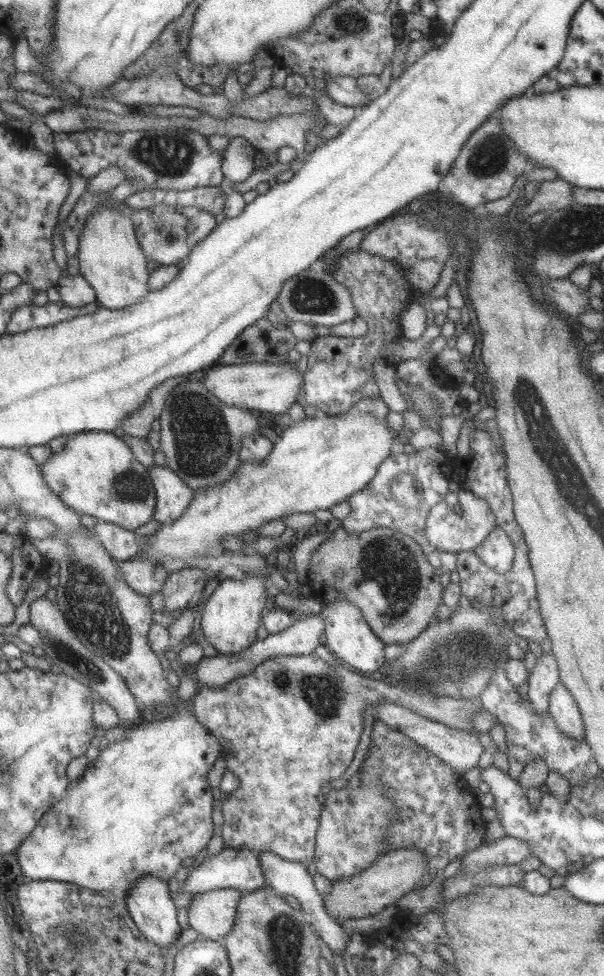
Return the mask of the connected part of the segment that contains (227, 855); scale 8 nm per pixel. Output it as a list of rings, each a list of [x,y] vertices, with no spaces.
[[[223,847],[220,852],[212,856],[205,857],[202,862],[192,868],[179,886],[180,892],[189,894],[199,894],[219,888],[232,888],[242,894],[266,886],[262,877],[257,853],[248,848]]]

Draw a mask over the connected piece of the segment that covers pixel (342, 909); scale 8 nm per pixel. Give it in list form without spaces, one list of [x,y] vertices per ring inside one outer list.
[[[398,848],[383,853],[363,872],[339,882],[331,883],[323,896],[325,910],[335,920],[363,918],[381,912],[385,906],[393,904],[402,895],[414,891],[426,873],[426,856],[418,848]]]

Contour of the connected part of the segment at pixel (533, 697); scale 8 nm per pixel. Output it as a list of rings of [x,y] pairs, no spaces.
[[[541,653],[536,658],[527,679],[527,700],[536,713],[548,712],[548,698],[556,684],[560,683],[558,666],[552,654]]]

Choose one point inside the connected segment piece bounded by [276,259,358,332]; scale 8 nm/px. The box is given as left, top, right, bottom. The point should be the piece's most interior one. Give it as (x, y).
(311, 296)

